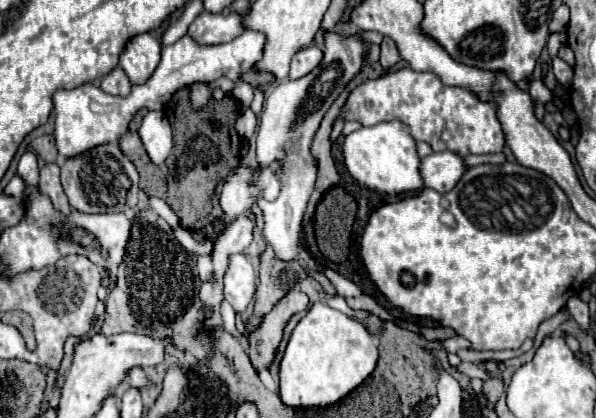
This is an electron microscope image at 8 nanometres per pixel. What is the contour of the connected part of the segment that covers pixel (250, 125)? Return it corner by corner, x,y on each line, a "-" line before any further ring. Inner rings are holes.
250,107
241,110
235,128
243,140
249,140
255,133
258,124
257,116

